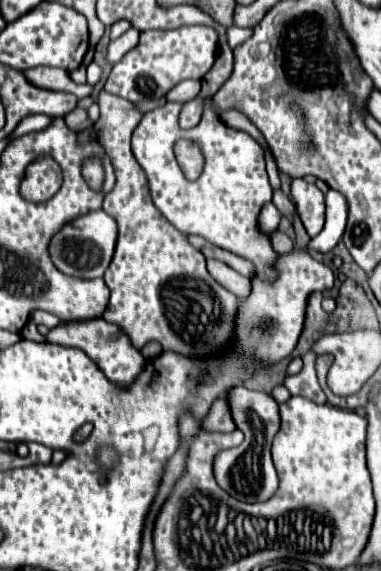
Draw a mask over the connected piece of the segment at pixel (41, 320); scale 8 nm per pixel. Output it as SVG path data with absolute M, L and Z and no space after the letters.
M33 312L33 322L35 324L45 324L45 326L49 326L49 328L55 328L57 324L59 324L59 318L55 316L55 314L51 314L51 312Z

